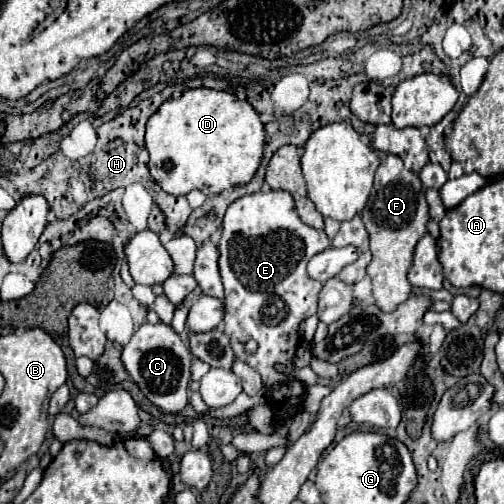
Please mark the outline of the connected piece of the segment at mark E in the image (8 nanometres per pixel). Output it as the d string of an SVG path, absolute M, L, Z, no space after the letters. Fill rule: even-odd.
M271 190L271 192L253 192L245 194L243 198L235 200L223 218L221 226L221 242L219 242L219 270L225 286L225 324L223 330L231 338L231 348L235 352L235 358L249 364L253 370L257 370L263 378L263 386L267 388L269 402L273 406L273 414L279 420L287 420L293 414L297 414L303 406L303 392L305 384L297 378L291 376L291 370L295 370L295 354L297 348L301 346L301 334L299 326L305 318L317 312L317 296L321 292L321 282L311 280L307 276L307 262L327 250L331 246L331 240L327 238L325 232L315 230L307 224L301 222L293 198L285 190ZM253 338L257 342L257 352L255 354L245 354L243 344L245 340ZM281 364L287 368L287 372L277 372L275 366Z

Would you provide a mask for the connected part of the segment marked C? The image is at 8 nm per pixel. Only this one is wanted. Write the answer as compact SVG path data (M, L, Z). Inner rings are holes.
M143 322L139 330L133 334L131 342L123 348L121 360L125 364L125 370L133 378L133 382L139 386L139 390L147 396L151 404L157 408L179 414L189 398L187 398L187 386L189 384L177 384L175 382L189 382L191 380L191 352L189 346L179 338L179 334L167 326L167 324L149 324Z

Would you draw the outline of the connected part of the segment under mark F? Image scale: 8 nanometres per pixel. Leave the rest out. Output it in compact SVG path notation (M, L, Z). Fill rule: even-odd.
M387 156L375 174L375 186L369 194L369 202L361 212L363 224L371 238L373 260L367 266L367 274L373 282L375 306L381 312L395 312L401 302L411 296L411 284L407 272L413 266L413 254L417 242L427 234L429 206L425 200L425 188L419 176L405 168L399 156Z

